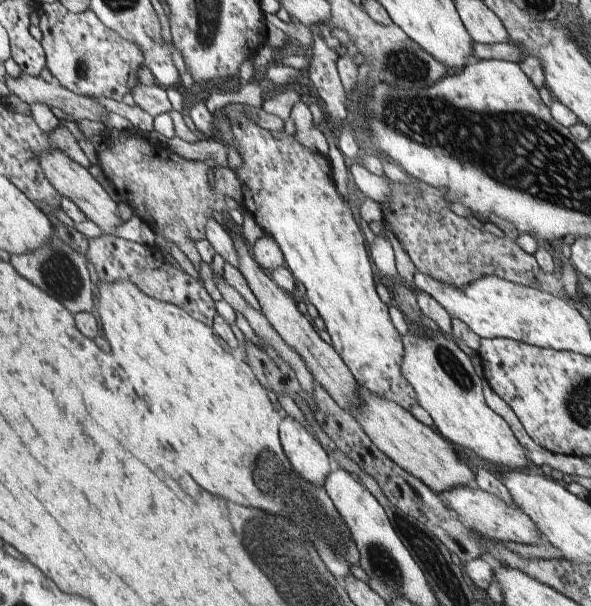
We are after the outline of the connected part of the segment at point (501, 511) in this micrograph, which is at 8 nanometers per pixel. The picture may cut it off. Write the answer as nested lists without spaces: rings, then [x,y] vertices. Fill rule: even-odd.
[[[475,486],[457,487],[441,493],[445,505],[455,513],[462,524],[489,539],[521,545],[540,545],[545,542],[531,517],[515,503],[508,504],[496,495]]]

